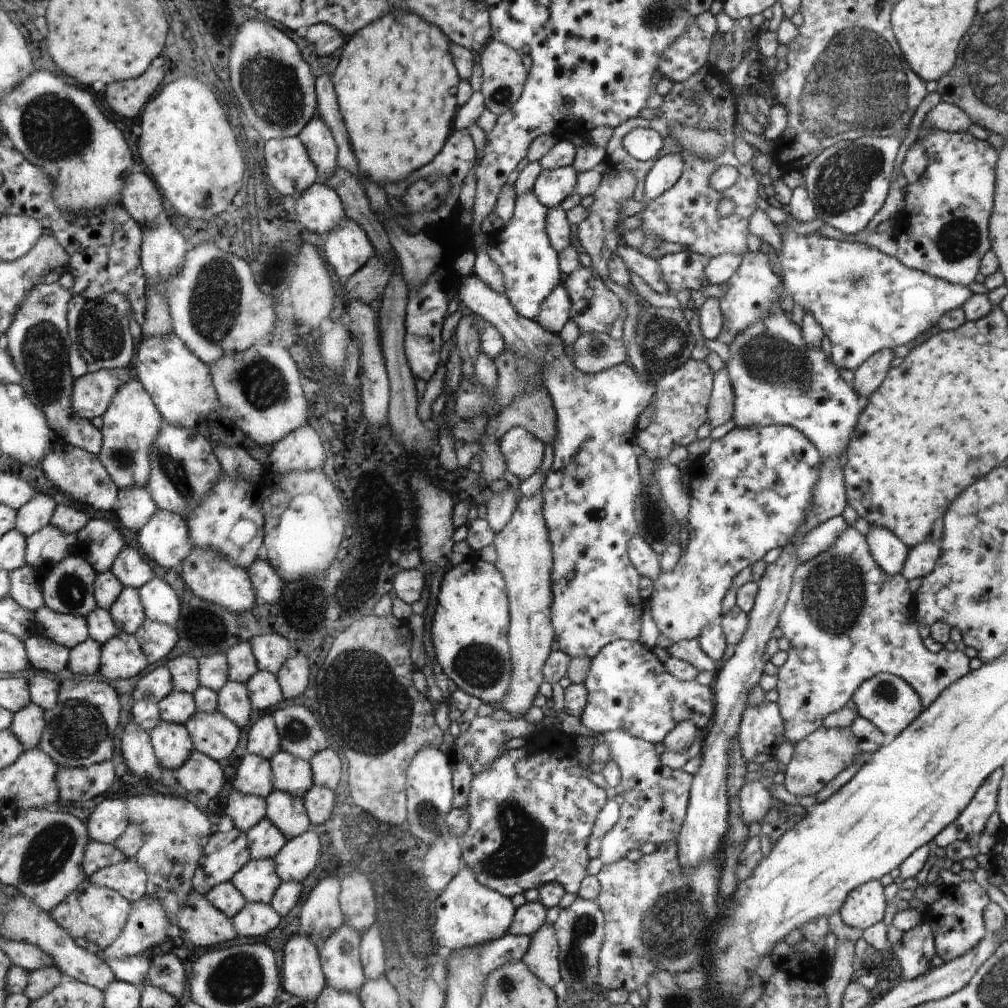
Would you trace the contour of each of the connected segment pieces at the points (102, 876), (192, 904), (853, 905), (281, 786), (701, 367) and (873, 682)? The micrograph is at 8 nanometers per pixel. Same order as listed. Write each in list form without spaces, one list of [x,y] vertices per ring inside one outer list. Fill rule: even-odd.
[[[134,858],[101,868],[91,874],[88,880],[93,885],[111,888],[129,901],[136,902],[146,894],[147,876],[147,872]]]
[[[192,890],[177,921],[181,938],[194,946],[214,948],[236,938],[235,923],[200,893]]]
[[[871,880],[850,892],[839,913],[844,924],[866,930],[876,922],[882,921],[884,910],[884,888],[878,880]]]
[[[283,751],[270,758],[274,790],[287,792],[295,797],[303,797],[315,785],[311,764],[292,753]]]
[[[690,357],[684,364],[663,374],[655,383],[655,395],[651,398],[652,418],[648,426],[638,431],[635,444],[644,451],[650,461],[665,462],[673,448],[692,448],[700,440],[700,428],[708,424],[708,407],[715,390],[716,368],[708,360]]]
[[[880,673],[868,679],[856,690],[852,698],[857,713],[878,727],[884,734],[897,737],[902,734],[925,709],[919,693],[900,677]]]

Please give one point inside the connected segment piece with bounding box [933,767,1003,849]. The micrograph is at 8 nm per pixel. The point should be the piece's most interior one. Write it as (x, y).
(972, 820)

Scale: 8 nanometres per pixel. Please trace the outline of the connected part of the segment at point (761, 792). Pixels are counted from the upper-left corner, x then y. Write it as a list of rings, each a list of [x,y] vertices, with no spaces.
[[[746,781],[739,790],[741,817],[749,825],[750,822],[760,822],[771,807],[771,795],[764,781]]]

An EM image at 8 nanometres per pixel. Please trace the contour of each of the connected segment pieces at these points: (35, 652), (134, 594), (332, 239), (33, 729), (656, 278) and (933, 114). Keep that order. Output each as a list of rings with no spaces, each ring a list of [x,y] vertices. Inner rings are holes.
[[[40,634],[34,635],[26,642],[31,659],[32,670],[40,670],[58,674],[70,662],[70,649]]]
[[[123,587],[122,594],[114,606],[110,607],[109,612],[117,628],[129,635],[134,635],[146,619],[146,610],[143,608],[138,589],[132,587]]]
[[[345,218],[340,228],[325,236],[326,260],[342,284],[360,271],[374,256],[370,237],[356,221]]]
[[[33,702],[22,711],[15,713],[11,728],[22,741],[24,750],[33,751],[41,746],[46,726],[46,711]]]
[[[624,243],[617,248],[616,254],[620,255],[630,271],[642,277],[642,280],[650,286],[652,291],[667,294],[669,288],[663,279],[661,268],[656,259],[647,257],[636,248],[628,247]]]
[[[940,101],[925,116],[922,127],[932,127],[951,133],[966,133],[971,124],[973,122],[970,117],[960,107]]]

